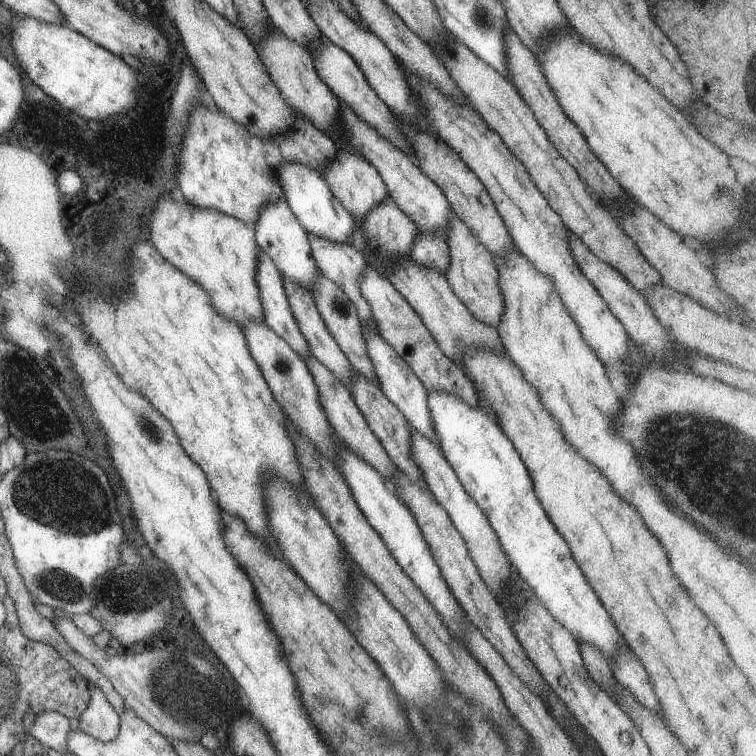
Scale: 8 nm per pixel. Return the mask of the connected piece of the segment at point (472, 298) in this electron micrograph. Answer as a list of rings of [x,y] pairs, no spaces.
[[[448,216],[446,241],[449,249],[449,264],[444,272],[455,296],[465,305],[465,308],[483,324],[495,327],[502,313],[502,292],[498,285],[498,272],[495,258],[479,242],[457,216]]]

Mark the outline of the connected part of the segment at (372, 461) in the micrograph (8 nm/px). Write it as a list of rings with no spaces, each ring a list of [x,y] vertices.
[[[312,354],[304,358],[304,363],[310,372],[311,378],[314,380],[318,390],[318,399],[323,407],[330,428],[343,439],[350,451],[360,456],[360,459],[367,461],[367,464],[370,464],[387,484],[389,482],[392,484],[390,478],[397,472],[396,466],[392,463],[392,460],[381,446],[381,443],[376,439],[376,436],[371,432],[361,411],[353,402],[348,388],[344,387],[341,381],[329,372],[323,364],[319,363]]]

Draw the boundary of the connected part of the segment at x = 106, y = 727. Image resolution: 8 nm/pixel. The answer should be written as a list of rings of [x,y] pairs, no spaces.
[[[91,683],[87,686],[90,699],[78,716],[78,729],[103,742],[113,740],[119,732],[119,713],[109,704],[106,694],[99,687]]]

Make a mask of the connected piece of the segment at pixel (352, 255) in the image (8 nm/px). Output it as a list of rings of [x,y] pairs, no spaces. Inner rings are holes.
[[[309,231],[306,235],[316,268],[347,295],[355,305],[360,322],[377,331],[370,304],[361,296],[358,285],[362,268],[366,263],[364,256],[349,243],[332,243],[330,240],[312,235]]]

